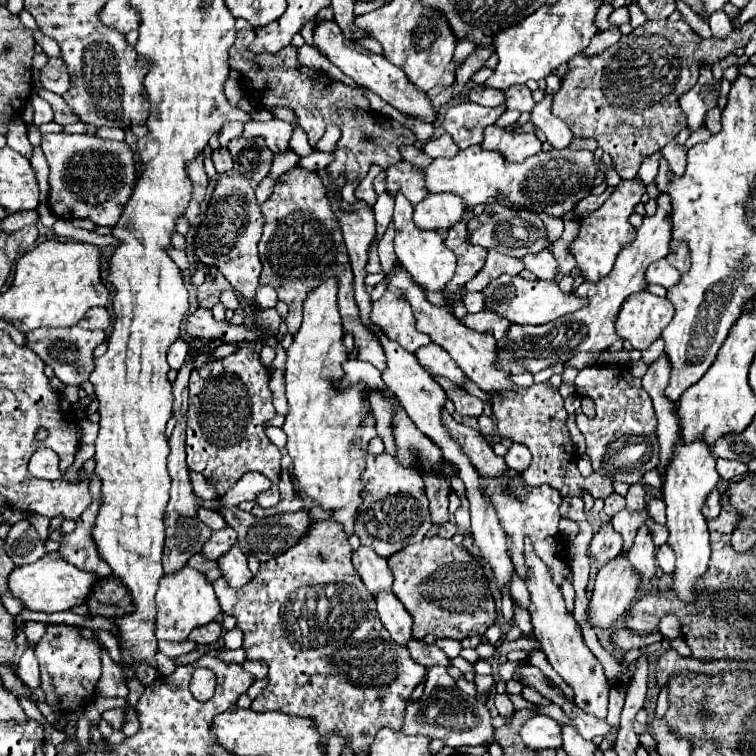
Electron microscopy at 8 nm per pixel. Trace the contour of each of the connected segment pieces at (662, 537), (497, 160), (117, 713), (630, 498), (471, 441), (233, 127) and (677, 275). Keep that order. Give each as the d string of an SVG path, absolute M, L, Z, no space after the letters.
M651 518L647 520L647 524L651 526L651 530L653 530L653 536L655 536L655 546L659 548L659 546L663 546L665 542L667 542L667 536L669 536L669 530L665 528L665 526L661 526L661 524L655 524Z
M469 146L455 158L435 158L427 168L429 192L451 192L465 200L467 206L493 204L499 198L511 206L521 206L531 212L545 212L553 218L563 218L591 194L597 176L595 156L589 150L549 150L539 152L525 162L509 162L497 150L483 150L481 146Z
M119 708L105 710L105 712L103 712L103 720L107 720L115 730L121 730L119 726L123 724L123 710L119 710Z
M635 482L629 486L629 492L625 496L627 500L627 508L629 510L643 510L647 506L647 492L645 492L645 486L641 482Z
M443 410L443 426L461 444L463 452L469 456L469 460L473 462L473 466L479 470L481 476L501 478L507 474L509 468L503 462L503 458L491 450L489 442L477 430L455 422L447 410Z
M229 122L223 126L219 142L221 142L221 146L227 146L233 138L239 138L241 134L243 134L243 124L241 122Z
M665 258L651 264L647 270L647 282L649 284L659 284L663 288L671 288L681 280L681 272L673 268Z

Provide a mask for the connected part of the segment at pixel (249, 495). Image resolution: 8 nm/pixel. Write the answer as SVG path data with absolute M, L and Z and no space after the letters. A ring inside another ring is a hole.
M251 472L251 474L245 474L219 502L221 502L221 506L231 508L231 506L238 506L241 502L255 500L257 494L261 494L269 488L271 488L269 478L265 478L259 472Z

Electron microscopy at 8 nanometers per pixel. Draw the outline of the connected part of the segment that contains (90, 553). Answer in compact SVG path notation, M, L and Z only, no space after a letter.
M97 498L97 500L81 514L75 532L63 536L61 550L59 550L61 556L63 556L65 560L69 560L73 566L97 574L97 578L105 578L105 576L111 574L109 564L99 556L99 552L97 552L97 548L95 548L95 542L93 542L93 536L91 536L91 530L93 530L93 526L95 526L95 518L97 518L97 514L99 514L101 504L103 504L103 498Z

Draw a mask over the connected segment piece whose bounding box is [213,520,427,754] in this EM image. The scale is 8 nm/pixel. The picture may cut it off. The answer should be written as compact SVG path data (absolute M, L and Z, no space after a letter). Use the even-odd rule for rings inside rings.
M315 520L297 546L263 562L251 584L235 590L219 578L213 582L213 588L221 610L235 616L237 626L245 634L243 648L247 648L247 658L263 658L269 664L269 686L261 694L263 700L253 700L253 710L279 710L311 718L323 744L329 732L337 732L345 740L351 740L355 754L367 754L377 730L383 726L401 730L411 692L425 680L427 668L417 664L405 646L391 642L385 626L375 618L373 594L351 564L351 544L339 522Z

